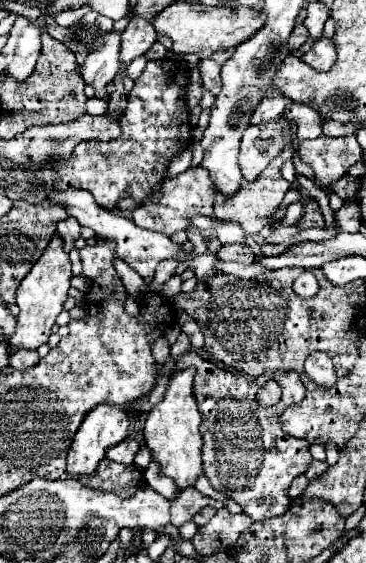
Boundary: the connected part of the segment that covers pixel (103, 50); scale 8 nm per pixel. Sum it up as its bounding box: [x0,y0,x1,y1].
[78,26,120,102]

